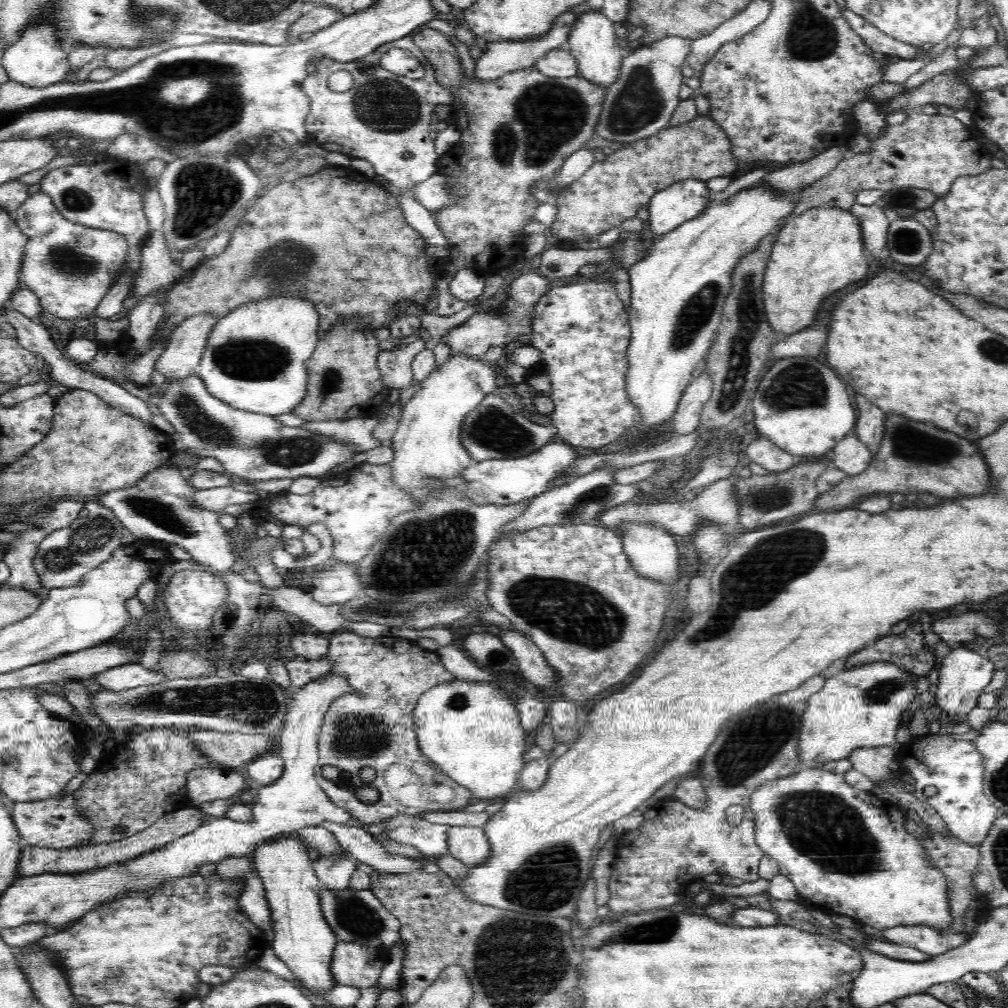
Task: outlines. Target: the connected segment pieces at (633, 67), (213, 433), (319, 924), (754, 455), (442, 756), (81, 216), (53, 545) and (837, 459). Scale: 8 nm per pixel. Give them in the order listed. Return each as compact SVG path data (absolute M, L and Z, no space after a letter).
M668 36L625 54L621 74L615 84L606 89L602 112L596 124L596 136L624 145L655 136L669 126L674 110L680 104L680 77L687 59L692 38Z
M198 373L167 385L155 399L161 414L174 427L174 451L184 451L200 458L216 458L235 478L274 480L275 478L317 477L338 464L352 460L358 447L334 441L326 435L302 427L286 426L265 414L233 409L208 393Z
M289 836L263 842L253 850L253 862L266 891L272 917L273 952L285 962L299 980L299 987L312 994L326 992L337 986L332 977L333 950L338 943L336 935L326 922L320 908L320 892L325 889L313 869L305 844Z
M761 435L747 446L745 452L752 462L760 464L769 472L784 472L801 460L801 457L778 448L771 440Z
M452 680L438 684L418 699L414 726L420 751L480 800L504 799L524 766L525 730L513 694L495 682Z
M98 162L93 165L69 165L55 168L40 180L40 191L52 198L54 207L64 218L84 227L111 230L124 235L129 247L125 263L115 276L120 281L122 272L136 274L141 267L141 247L150 235L149 222L143 211L148 184L144 181L139 163Z
M91 499L85 500L85 506L89 510L88 516L78 517L66 528L51 532L42 540L33 561L42 588L75 586L88 572L108 561L115 550L125 546L122 538L128 530L111 510Z
M846 435L832 449L832 465L849 475L857 475L871 466L873 454L858 437Z

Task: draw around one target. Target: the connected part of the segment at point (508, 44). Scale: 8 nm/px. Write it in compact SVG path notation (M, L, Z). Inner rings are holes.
M562 14L562 16L558 16L558 20L555 20L554 24L552 24L550 32L548 32L546 36L536 38L536 40L486 41L486 48L484 48L484 51L482 51L482 54L480 54L480 57L476 61L474 74L476 74L476 77L478 77L480 81L492 81L500 79L510 72L535 67L536 61L539 58L542 58L542 56L551 50L558 49L558 46L562 46L562 44L568 40L568 34L570 34L570 31L574 28L576 20L578 20L577 14Z

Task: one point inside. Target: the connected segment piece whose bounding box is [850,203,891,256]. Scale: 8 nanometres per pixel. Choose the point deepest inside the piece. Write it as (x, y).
(874, 224)

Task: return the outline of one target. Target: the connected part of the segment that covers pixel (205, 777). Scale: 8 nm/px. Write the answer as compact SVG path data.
M198 768L186 776L186 792L190 806L200 807L204 802L227 800L246 789L244 778L232 768Z

